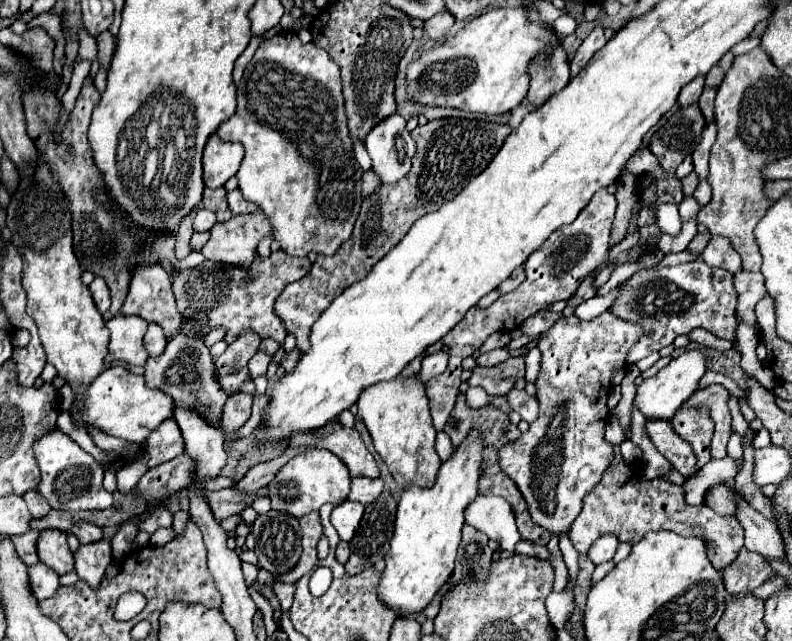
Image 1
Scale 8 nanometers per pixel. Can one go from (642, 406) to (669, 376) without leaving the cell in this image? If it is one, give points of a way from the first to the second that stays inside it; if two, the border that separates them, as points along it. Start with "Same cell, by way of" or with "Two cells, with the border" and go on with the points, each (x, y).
Same cell, by way of (658, 399)

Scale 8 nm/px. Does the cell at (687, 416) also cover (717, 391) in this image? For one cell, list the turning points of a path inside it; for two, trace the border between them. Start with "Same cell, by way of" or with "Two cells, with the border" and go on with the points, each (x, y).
Two cells, with the border (685, 404), (692, 407), (708, 407), (710, 417), (712, 418), (712, 421), (715, 423), (714, 434), (711, 440), (710, 447), (711, 456), (713, 458)

